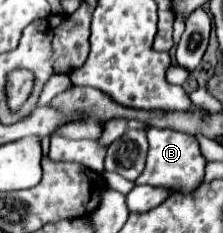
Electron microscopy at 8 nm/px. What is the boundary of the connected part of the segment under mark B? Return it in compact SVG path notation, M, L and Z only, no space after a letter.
M150 127L148 129L148 143L150 143L150 151L148 151L146 169L136 179L136 185L168 187L168 189L180 191L180 193L188 193L200 185L206 159L200 155L200 147L192 135L182 133L182 131L174 131L174 129Z

